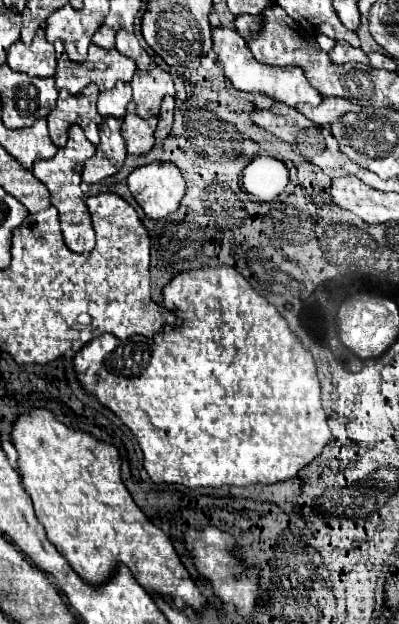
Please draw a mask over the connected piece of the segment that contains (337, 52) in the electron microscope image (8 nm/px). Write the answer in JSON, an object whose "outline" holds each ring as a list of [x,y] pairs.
{"outline":[[[338,40],[336,46],[328,54],[330,54],[330,60],[334,64],[346,64],[346,62],[362,62],[362,64],[368,64],[368,56],[362,52],[362,48],[352,48],[344,40]]]}

